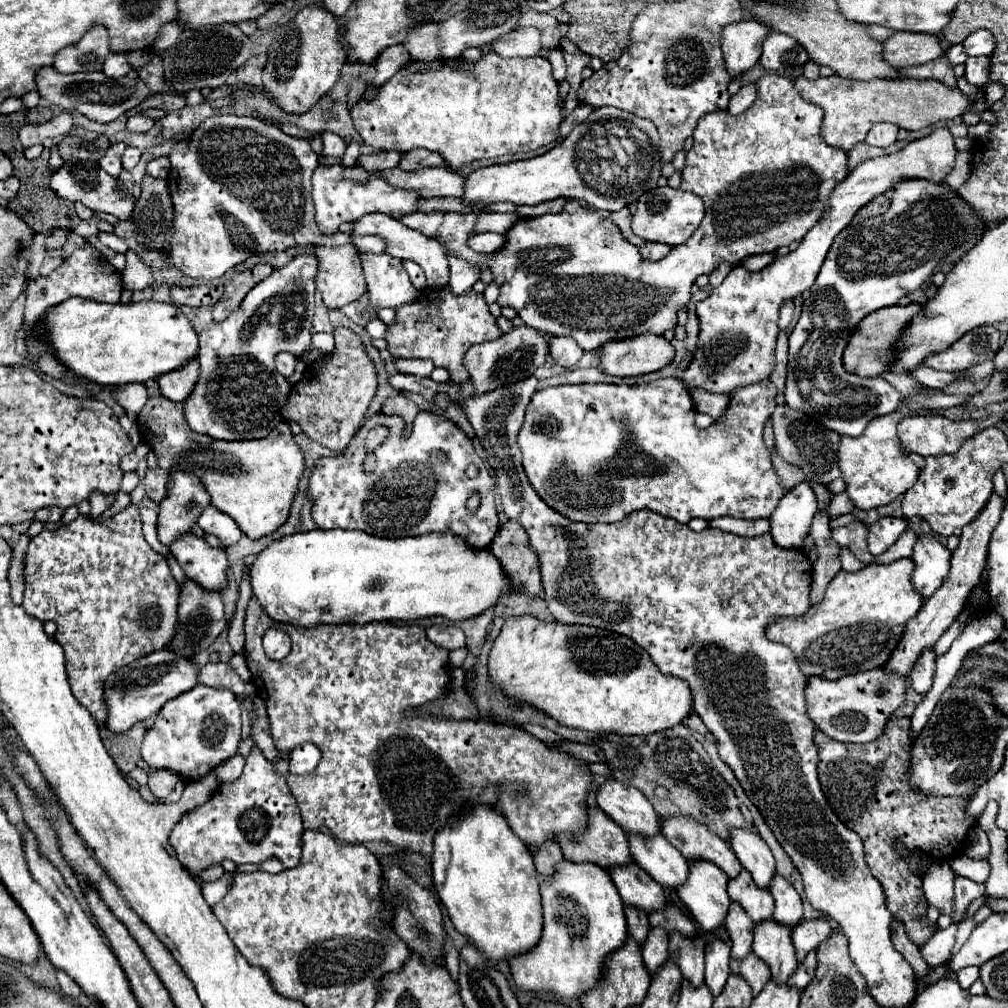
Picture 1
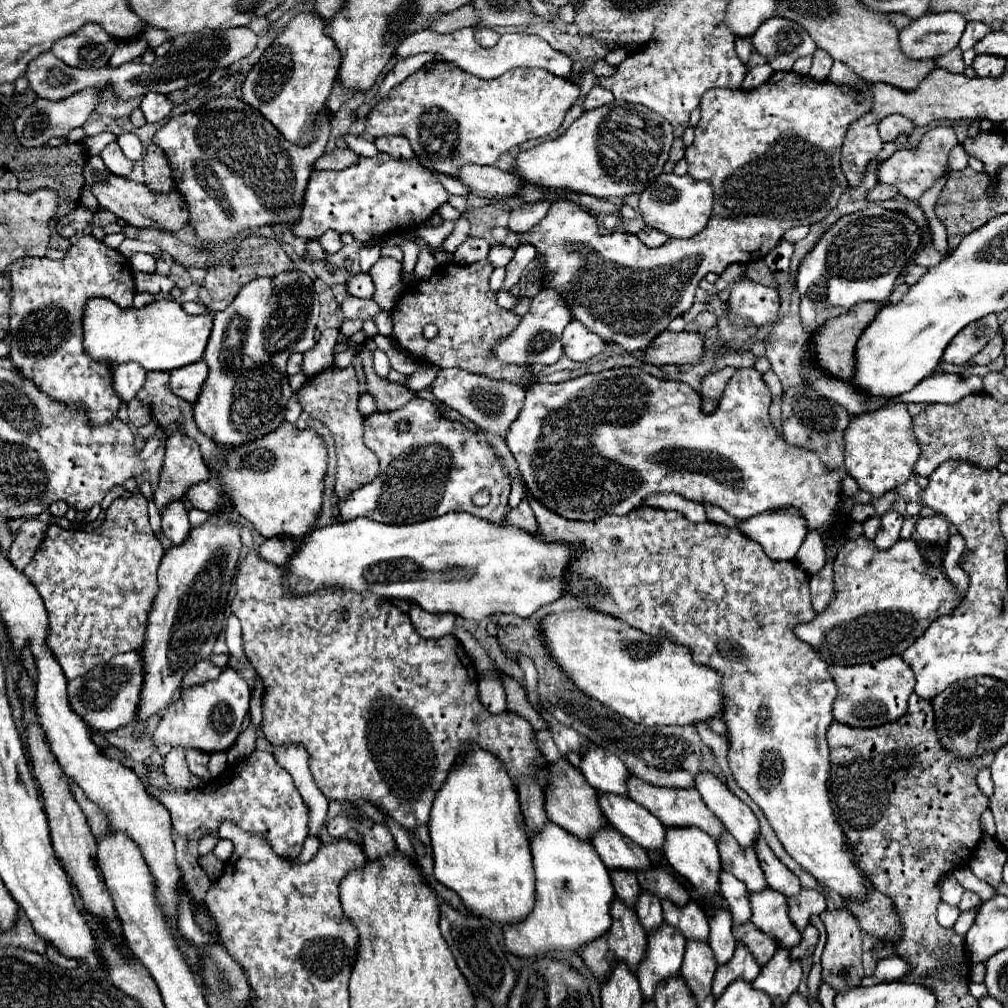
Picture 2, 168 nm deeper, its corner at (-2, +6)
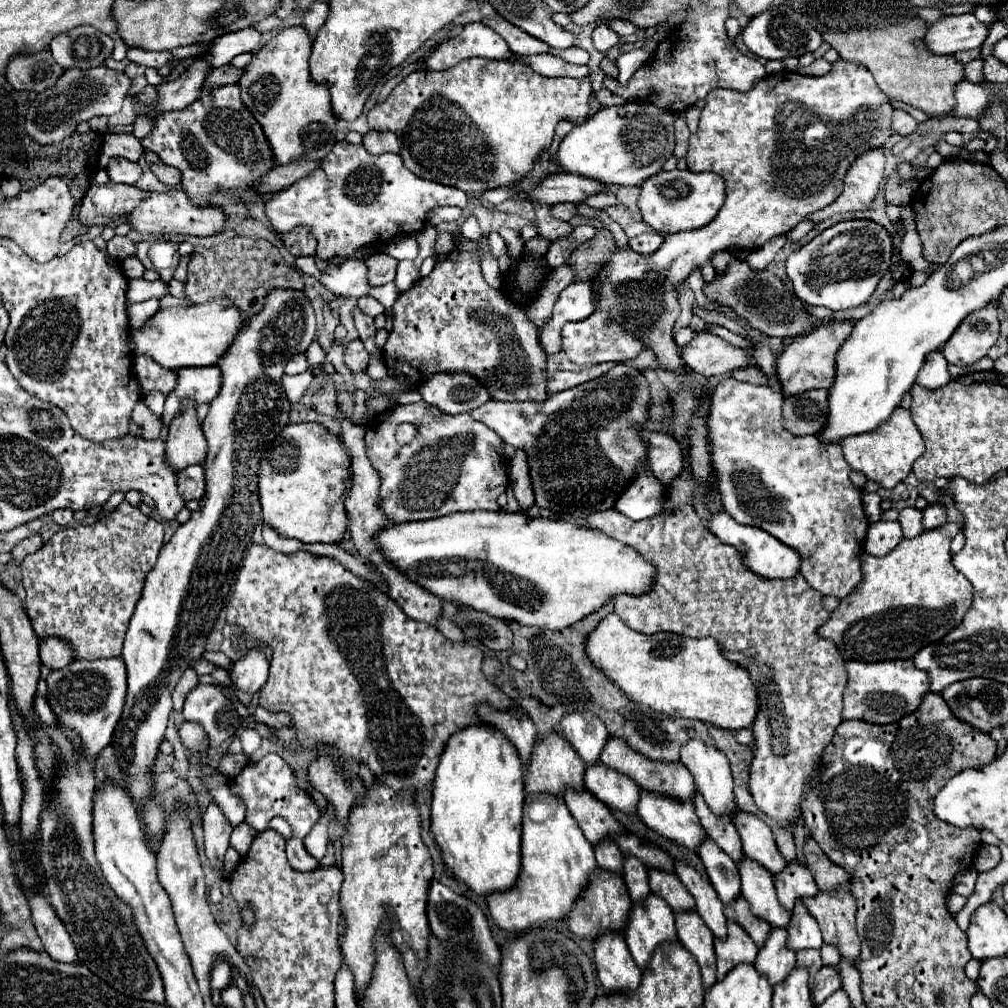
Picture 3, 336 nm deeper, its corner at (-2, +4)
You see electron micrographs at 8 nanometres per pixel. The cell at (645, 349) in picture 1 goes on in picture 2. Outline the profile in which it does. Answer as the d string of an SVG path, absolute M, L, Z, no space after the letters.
M663 331L663 335L655 337L655 343L639 355L643 363L649 365L685 365L697 363L703 357L703 339L699 333L673 333Z

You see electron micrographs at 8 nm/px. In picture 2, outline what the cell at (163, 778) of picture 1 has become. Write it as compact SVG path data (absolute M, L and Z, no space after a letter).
M183 747L171 749L171 751L167 753L165 763L163 763L163 775L167 777L167 783L169 783L173 789L189 791L189 789L195 789L195 787L201 787L201 785L203 785L203 781L197 779L197 777L187 769L185 749L183 749Z

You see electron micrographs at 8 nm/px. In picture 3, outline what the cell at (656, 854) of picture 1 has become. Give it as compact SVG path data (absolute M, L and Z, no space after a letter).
M601 761L599 765L587 765L585 787L607 807L621 809L625 813L637 811L639 789L635 789L635 781L631 781L631 777L623 777L623 773L611 773L611 769Z

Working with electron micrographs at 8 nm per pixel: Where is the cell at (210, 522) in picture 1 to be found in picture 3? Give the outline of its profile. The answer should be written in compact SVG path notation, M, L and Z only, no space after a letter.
M189 465L177 473L177 487L185 501L201 499L205 493L205 471L201 465Z

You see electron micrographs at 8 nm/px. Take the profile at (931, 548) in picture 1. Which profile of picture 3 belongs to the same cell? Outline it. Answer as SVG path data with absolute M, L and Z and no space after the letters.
M941 503L927 505L927 509L923 511L923 527L925 529L933 529L933 527L939 527L943 523L947 523L945 505L941 505Z

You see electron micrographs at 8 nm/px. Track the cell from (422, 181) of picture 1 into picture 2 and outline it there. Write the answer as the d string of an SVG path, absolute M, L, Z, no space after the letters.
M467 165L459 171L459 181L469 187L473 195L479 197L513 197L519 187L523 187L521 179L513 173L501 171L497 167L483 167L483 165Z

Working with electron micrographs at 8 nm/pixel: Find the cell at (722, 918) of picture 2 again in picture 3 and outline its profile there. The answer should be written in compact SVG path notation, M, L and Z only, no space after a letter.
M683 859L675 861L677 877L683 881L683 885L689 889L689 893L695 897L697 913L705 921L705 925L711 929L711 933L719 939L727 937L727 919L723 915L723 903L719 901L715 889L709 885L709 881L691 865L687 865Z

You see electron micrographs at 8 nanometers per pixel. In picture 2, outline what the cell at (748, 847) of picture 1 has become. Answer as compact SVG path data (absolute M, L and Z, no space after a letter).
M701 773L695 777L697 791L705 805L719 817L725 829L737 839L741 847L755 847L759 837L759 823L753 811L739 801L713 773Z

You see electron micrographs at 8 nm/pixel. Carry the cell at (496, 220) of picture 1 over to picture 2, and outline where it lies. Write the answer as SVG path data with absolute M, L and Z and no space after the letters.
M543 199L543 201L535 201L535 203L525 203L517 209L513 209L509 213L507 229L513 233L529 231L533 225L537 225L547 215L549 207L551 207L551 203L547 199Z

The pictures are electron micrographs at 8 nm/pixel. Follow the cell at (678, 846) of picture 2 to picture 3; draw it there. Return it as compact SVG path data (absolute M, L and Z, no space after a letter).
M641 789L637 813L647 827L691 851L697 851L707 837L693 805L675 805L671 797L655 797L655 793L643 793Z

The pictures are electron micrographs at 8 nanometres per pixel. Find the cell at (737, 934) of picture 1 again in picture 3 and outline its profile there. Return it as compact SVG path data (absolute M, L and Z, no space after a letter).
M707 837L707 845L703 845L703 849L699 849L697 855L705 865L709 881L715 887L719 899L725 905L733 903L741 895L739 871L735 861L731 861L731 857L727 857L727 853L723 853L715 845L715 841L709 841L709 837Z

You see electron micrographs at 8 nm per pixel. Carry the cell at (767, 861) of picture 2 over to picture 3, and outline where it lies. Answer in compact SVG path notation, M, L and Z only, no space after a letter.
M737 809L733 813L733 825L743 841L743 853L761 865L765 865L771 873L779 873L785 867L783 855L775 845L775 837L765 821L759 821L753 813Z

